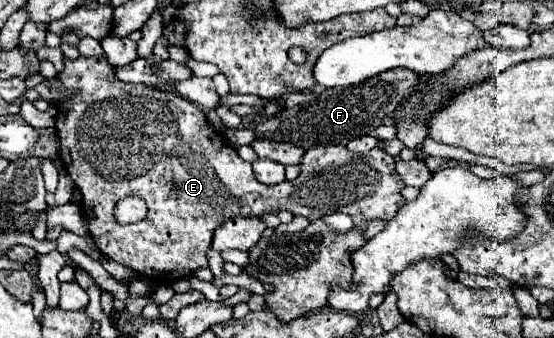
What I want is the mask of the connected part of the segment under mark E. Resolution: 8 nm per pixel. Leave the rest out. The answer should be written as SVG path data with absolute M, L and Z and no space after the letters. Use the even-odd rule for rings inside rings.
M64 58L64 70L58 74L58 80L74 94L68 104L58 106L56 130L60 138L60 158L68 176L84 196L82 206L88 210L92 240L104 256L134 270L136 274L162 284L190 276L198 268L206 268L206 254L210 250L214 230L228 218L260 218L264 214L290 210L294 216L304 216L314 222L324 214L346 212L352 216L354 226L364 230L368 220L390 220L404 206L404 198L400 194L404 184L394 170L394 158L380 148L372 148L366 154L354 154L336 144L308 148L300 164L300 176L296 180L284 180L280 184L268 186L254 178L250 162L244 162L230 144L222 144L226 138L218 136L218 132L208 124L200 106L184 100L182 96L176 96L174 92L144 84L124 84L112 76L112 70L114 68L108 66L104 58ZM124 196L142 198L148 206L146 218L136 224L118 224L114 206Z

